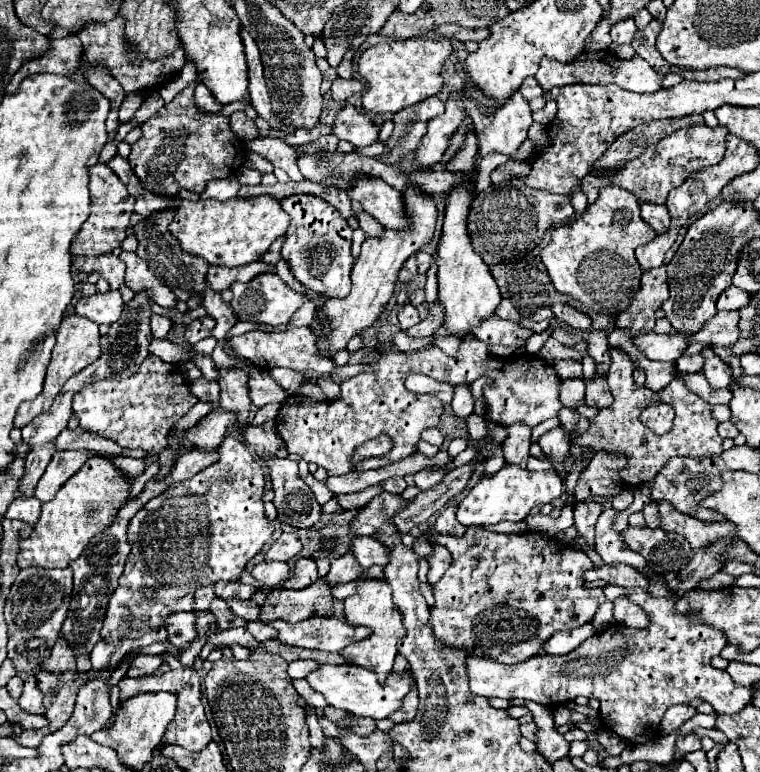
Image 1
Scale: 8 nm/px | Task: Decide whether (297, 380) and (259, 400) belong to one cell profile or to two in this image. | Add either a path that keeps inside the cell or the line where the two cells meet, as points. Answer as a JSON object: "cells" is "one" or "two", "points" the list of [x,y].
{"cells":"two","points":[[269,371],[270,376],[272,376],[272,378],[289,395]]}

